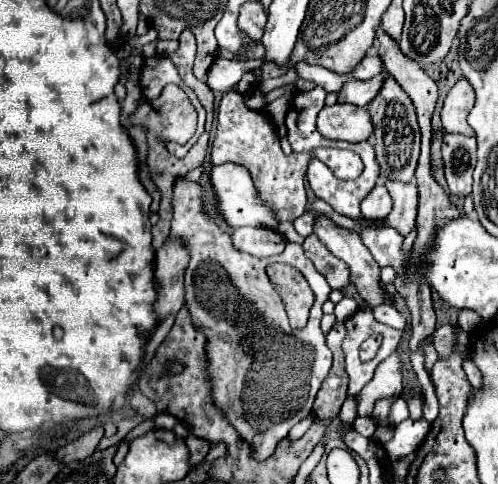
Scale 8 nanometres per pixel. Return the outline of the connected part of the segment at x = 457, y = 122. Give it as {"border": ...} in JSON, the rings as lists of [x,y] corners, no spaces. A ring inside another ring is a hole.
{"border":[[[459,79],[455,87],[449,91],[443,111],[441,111],[441,121],[447,133],[461,133],[461,135],[473,135],[473,129],[467,123],[467,115],[475,105],[475,91],[469,85],[467,79]]]}

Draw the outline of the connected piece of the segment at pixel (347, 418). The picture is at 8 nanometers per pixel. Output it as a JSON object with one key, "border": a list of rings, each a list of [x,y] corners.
{"border":[[[349,396],[343,403],[339,415],[339,419],[345,423],[353,423],[357,417],[357,401],[355,397]]]}

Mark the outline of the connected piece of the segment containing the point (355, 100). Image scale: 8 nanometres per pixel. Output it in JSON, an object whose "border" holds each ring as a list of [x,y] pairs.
{"border":[[[377,75],[373,79],[367,79],[367,81],[349,81],[341,91],[339,91],[339,103],[353,103],[357,107],[367,107],[379,93],[379,89],[383,87],[385,83],[385,75]]]}

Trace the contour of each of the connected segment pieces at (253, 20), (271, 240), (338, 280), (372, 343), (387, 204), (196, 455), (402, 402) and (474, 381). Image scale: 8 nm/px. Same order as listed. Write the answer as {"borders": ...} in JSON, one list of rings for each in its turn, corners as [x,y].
{"borders":[[[[259,1],[255,3],[245,3],[241,7],[241,17],[239,17],[239,25],[243,29],[243,33],[247,37],[251,37],[253,41],[259,41],[261,35],[263,35],[263,27],[265,27],[265,21],[267,21],[267,15],[261,7]]],[[[241,227],[233,231],[233,245],[237,245],[237,249],[251,253],[255,257],[271,257],[277,255],[277,251],[285,249],[285,241],[281,241],[281,245],[277,247],[277,235],[281,239],[281,233],[277,231]]],[[[311,233],[309,237],[305,237],[305,243],[303,243],[303,249],[305,249],[305,255],[313,261],[313,265],[317,267],[319,273],[325,275],[327,283],[331,285],[331,289],[347,289],[351,285],[349,281],[349,267],[337,259],[321,241],[315,233]]],[[[372,335],[369,337],[360,348],[360,359],[363,361],[369,361],[369,359],[373,359],[377,354],[380,345],[382,343],[381,335]]],[[[379,181],[375,189],[361,203],[361,211],[367,219],[385,219],[391,213],[391,209],[393,209],[393,199],[383,181]]],[[[192,434],[186,436],[184,439],[191,454],[189,463],[191,468],[192,466],[195,468],[197,465],[199,465],[200,461],[202,462],[206,457],[211,448],[211,445],[208,441],[195,437]]],[[[399,397],[392,404],[389,412],[389,423],[391,426],[395,427],[400,421],[409,418],[409,410],[407,402],[403,397]]],[[[467,359],[467,361],[463,361],[463,369],[465,369],[465,373],[467,373],[467,377],[469,377],[469,383],[471,383],[471,387],[481,387],[481,373],[479,373],[479,369],[473,365],[473,361],[471,359]]]]}

